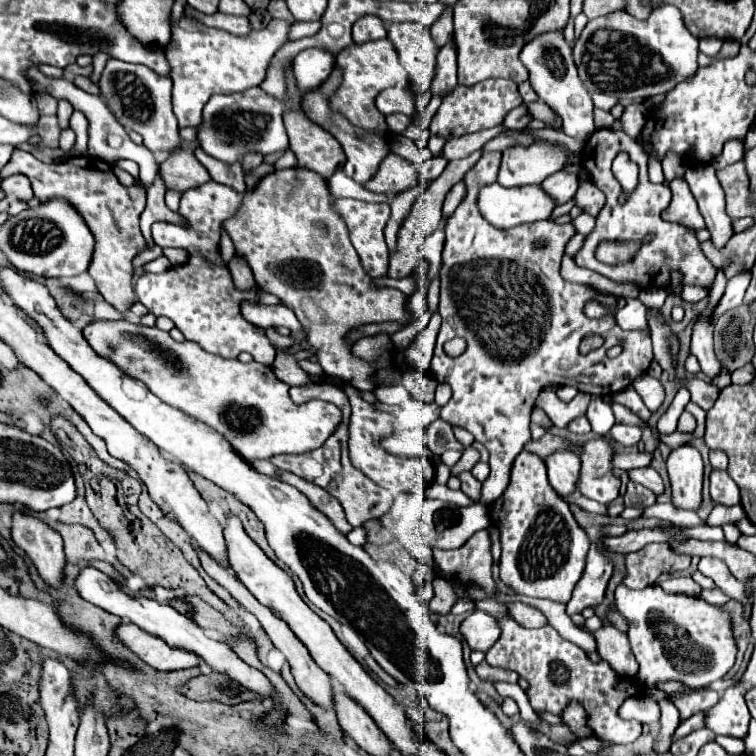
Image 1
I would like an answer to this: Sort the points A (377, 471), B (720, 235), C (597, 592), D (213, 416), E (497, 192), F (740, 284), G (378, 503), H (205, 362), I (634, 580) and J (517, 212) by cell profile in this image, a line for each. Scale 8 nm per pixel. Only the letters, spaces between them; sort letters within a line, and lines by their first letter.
A
B
C
D H
E J
F
G
I

